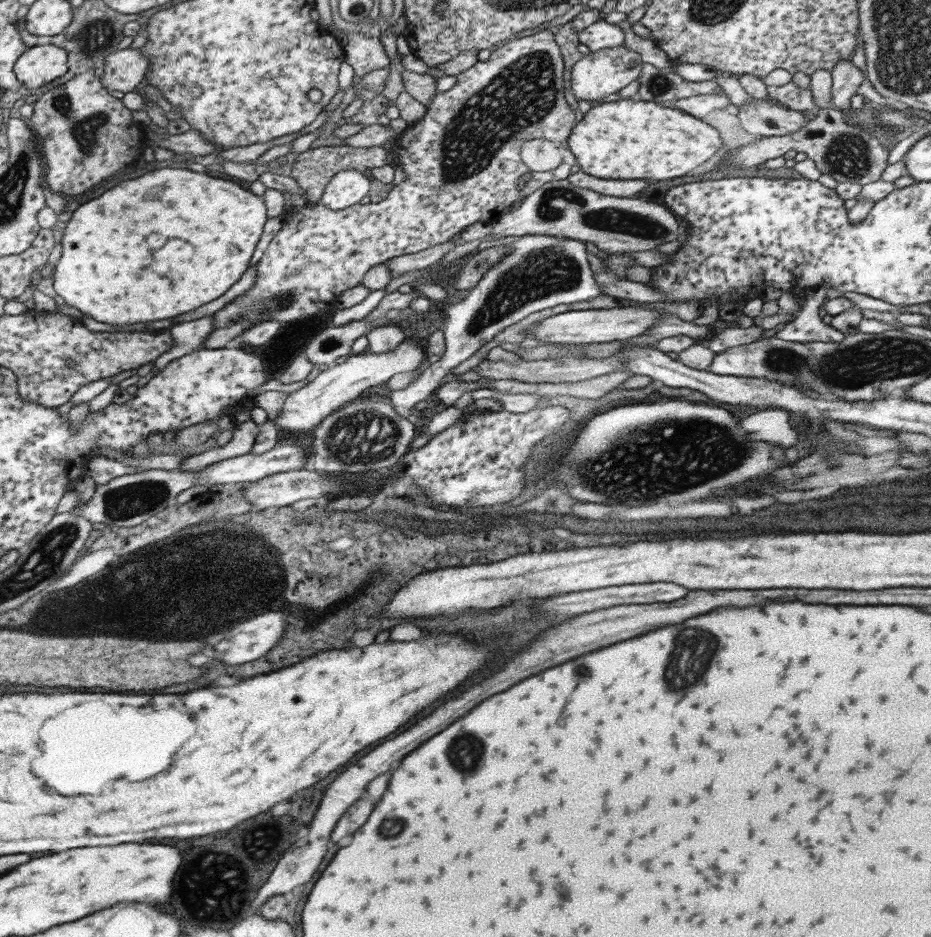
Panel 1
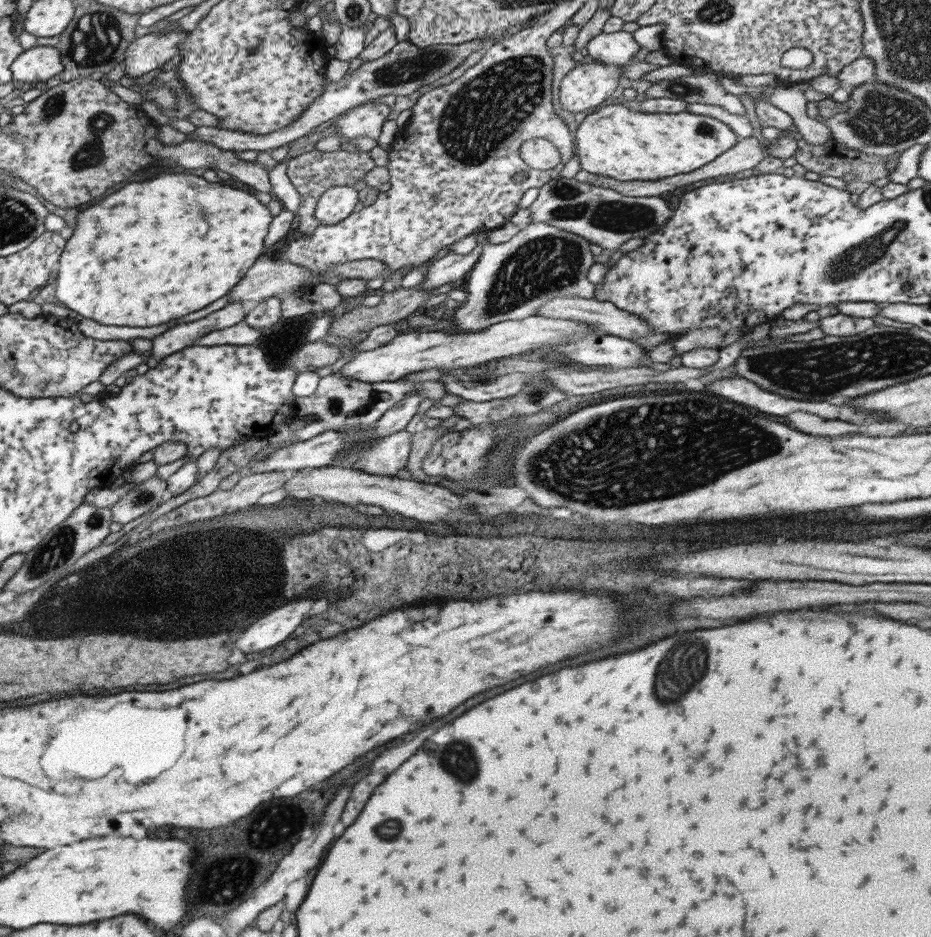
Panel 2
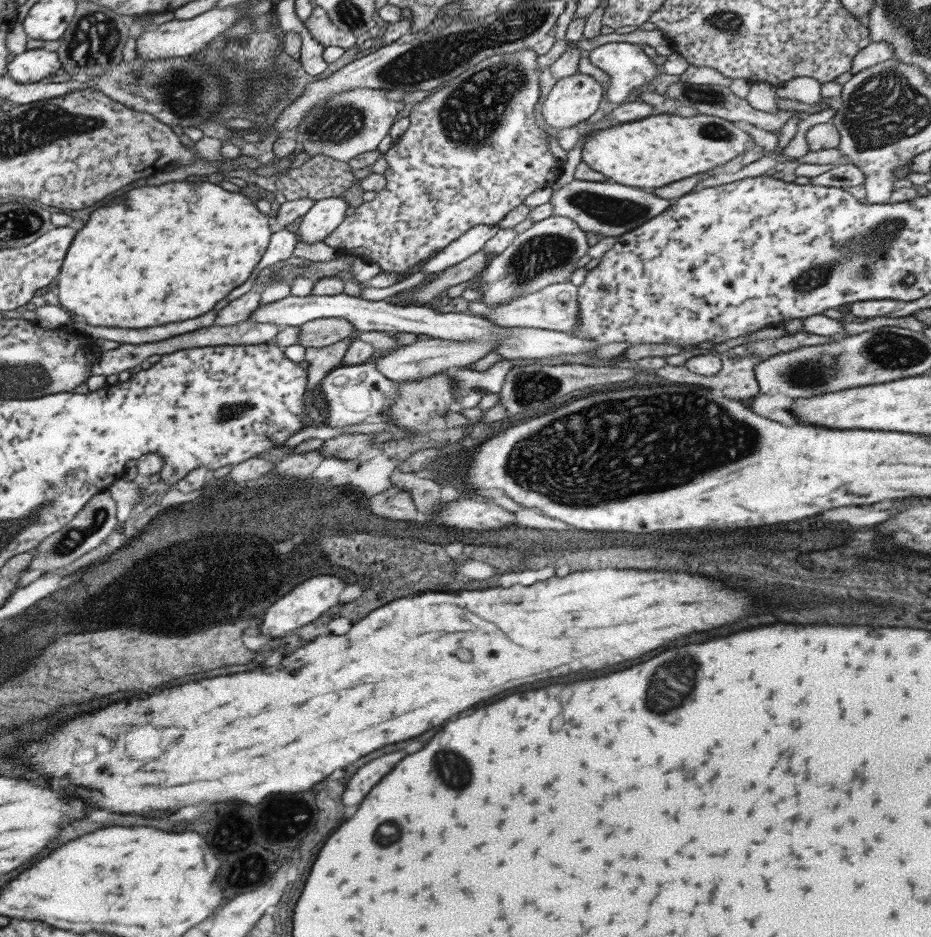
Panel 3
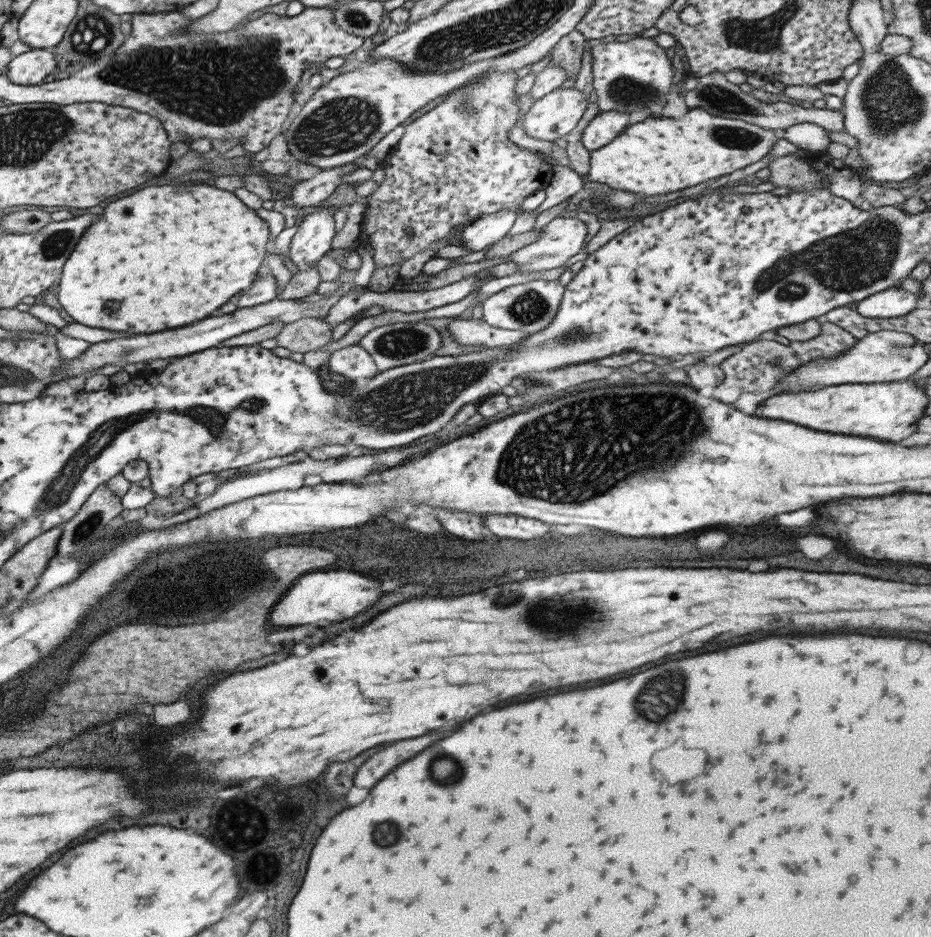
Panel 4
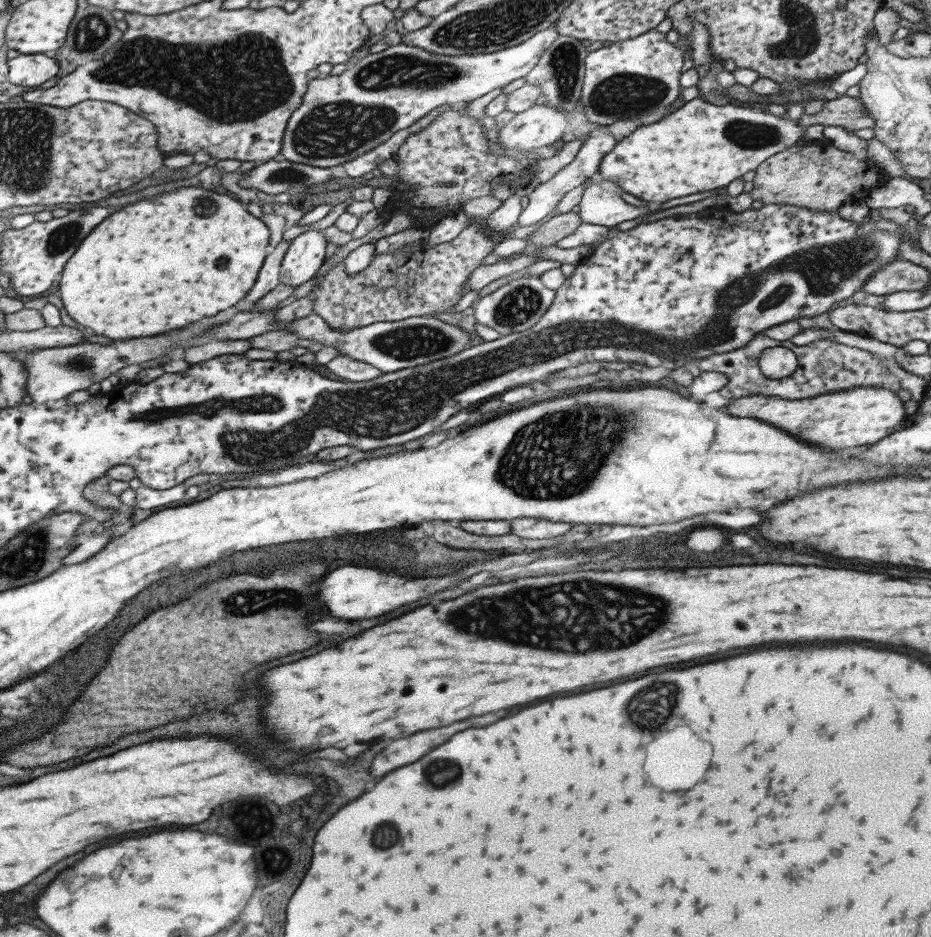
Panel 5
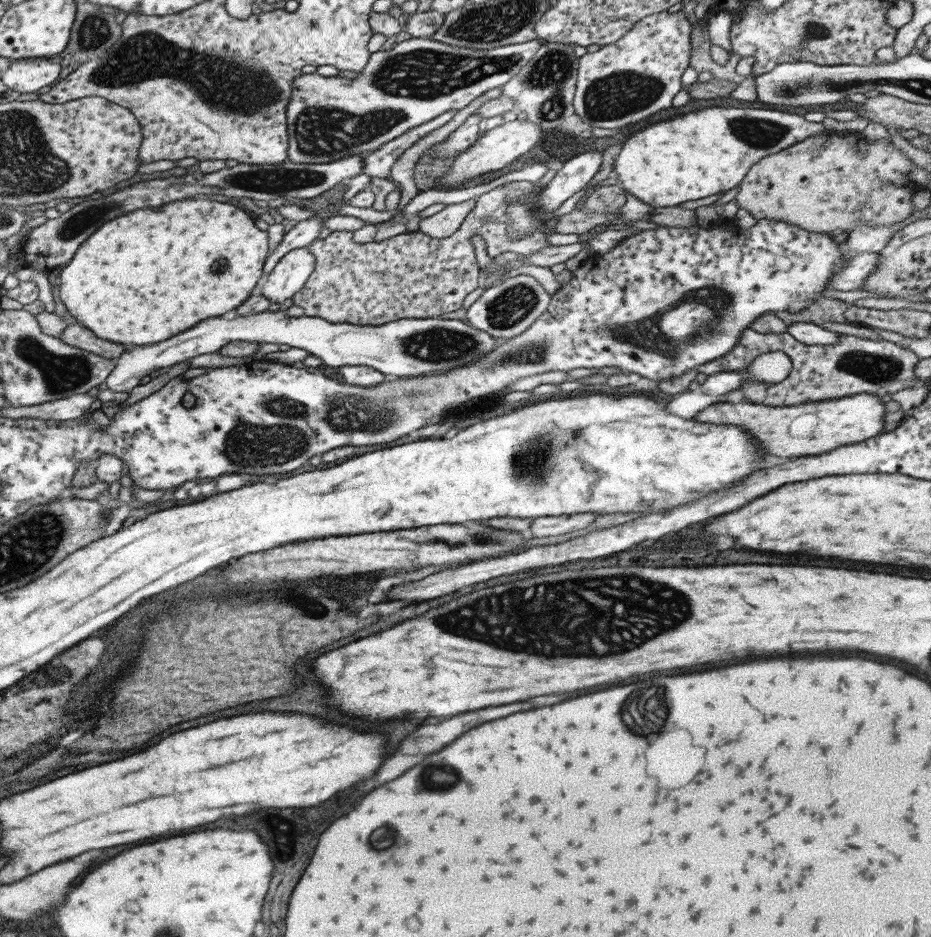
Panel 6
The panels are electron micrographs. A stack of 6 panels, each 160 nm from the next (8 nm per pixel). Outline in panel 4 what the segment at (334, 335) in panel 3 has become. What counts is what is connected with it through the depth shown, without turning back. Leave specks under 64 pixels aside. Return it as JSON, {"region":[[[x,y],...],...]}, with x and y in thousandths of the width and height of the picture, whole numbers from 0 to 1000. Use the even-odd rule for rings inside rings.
{"region":[[[322,339],[306,346],[302,354],[294,360],[296,369],[308,371],[310,376],[340,375],[351,365],[356,365],[358,349],[351,342]]]}

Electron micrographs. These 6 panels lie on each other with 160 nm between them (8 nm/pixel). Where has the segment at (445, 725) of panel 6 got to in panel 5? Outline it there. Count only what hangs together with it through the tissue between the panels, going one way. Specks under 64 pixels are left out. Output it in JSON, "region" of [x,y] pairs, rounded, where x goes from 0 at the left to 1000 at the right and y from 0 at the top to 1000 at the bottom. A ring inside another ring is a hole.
{"region":[[[495,768],[495,771],[489,771],[489,773],[482,773],[482,775],[476,775],[476,777],[465,777],[463,781],[461,779],[454,779],[454,781],[446,781],[446,785],[441,783],[439,788],[433,788],[433,790],[422,790],[416,798],[411,798],[411,807],[409,807],[409,803],[401,809],[401,813],[398,813],[398,826],[401,828],[411,828],[414,824],[420,824],[420,822],[424,822],[424,820],[429,820],[429,818],[433,818],[433,815],[441,815],[441,813],[446,813],[446,811],[450,811],[454,805],[459,805],[461,800],[465,800],[467,796],[472,796],[472,794],[476,794],[480,788],[484,788],[489,781],[495,781],[495,779],[499,779],[499,777],[506,777],[510,771],[508,768]]]}

